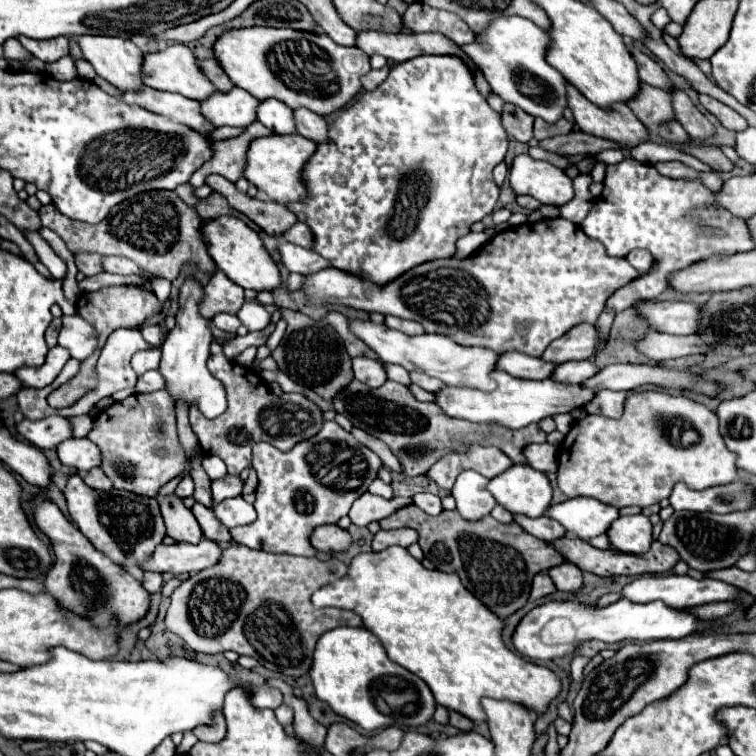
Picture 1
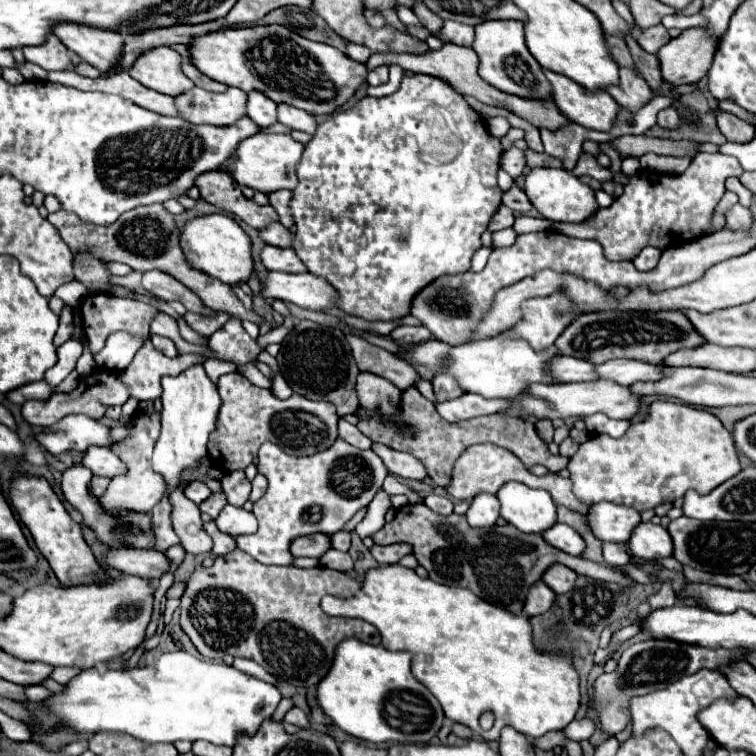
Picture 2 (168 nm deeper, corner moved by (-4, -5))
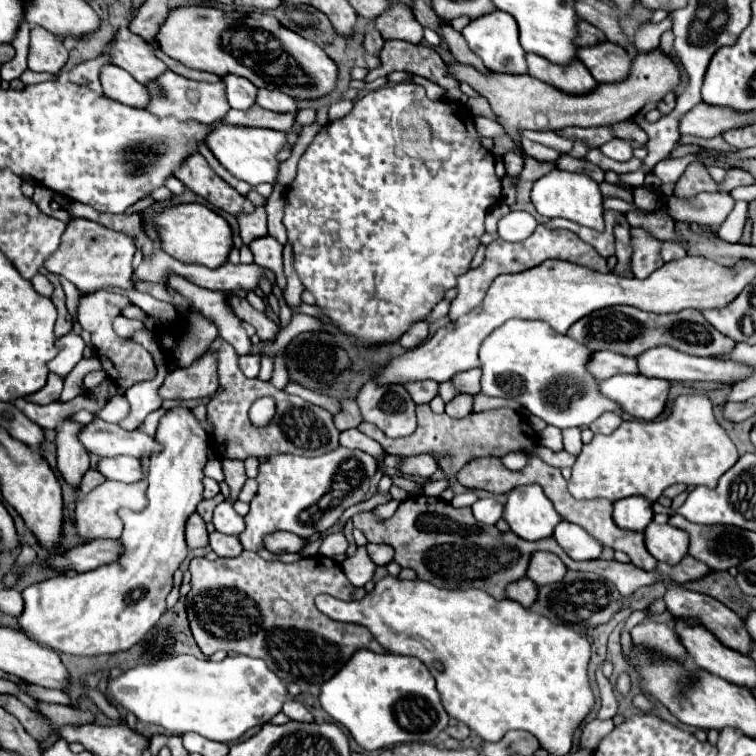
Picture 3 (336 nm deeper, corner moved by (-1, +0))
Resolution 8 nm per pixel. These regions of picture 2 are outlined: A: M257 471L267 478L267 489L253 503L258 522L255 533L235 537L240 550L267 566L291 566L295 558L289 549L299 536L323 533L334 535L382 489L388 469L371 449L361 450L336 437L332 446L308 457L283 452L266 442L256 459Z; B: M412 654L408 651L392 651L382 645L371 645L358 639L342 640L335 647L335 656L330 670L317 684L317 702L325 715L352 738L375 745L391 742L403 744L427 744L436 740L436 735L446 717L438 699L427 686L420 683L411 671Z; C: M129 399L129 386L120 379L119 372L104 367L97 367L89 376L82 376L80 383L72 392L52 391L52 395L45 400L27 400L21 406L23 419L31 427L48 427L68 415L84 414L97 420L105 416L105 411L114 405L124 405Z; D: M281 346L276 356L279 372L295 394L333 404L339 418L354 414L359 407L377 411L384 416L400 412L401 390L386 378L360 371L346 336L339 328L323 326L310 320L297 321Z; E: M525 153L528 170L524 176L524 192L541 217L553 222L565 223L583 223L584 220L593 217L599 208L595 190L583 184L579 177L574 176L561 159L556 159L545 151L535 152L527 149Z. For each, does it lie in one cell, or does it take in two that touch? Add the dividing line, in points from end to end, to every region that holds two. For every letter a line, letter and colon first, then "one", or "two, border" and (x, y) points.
A: one
B: one
C: one
D: two, border (361, 371), (356, 377), (354, 386), (359, 406)
E: two, border (567, 167), (535, 166), (528, 169)

